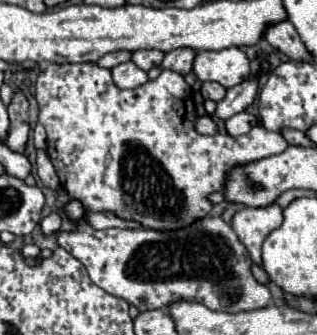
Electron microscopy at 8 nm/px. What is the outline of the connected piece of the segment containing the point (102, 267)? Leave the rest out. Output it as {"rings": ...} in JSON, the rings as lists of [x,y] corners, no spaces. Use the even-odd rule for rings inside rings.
{"rings":[[[204,217],[178,231],[156,231],[156,229],[92,229],[82,227],[70,233],[58,233],[58,245],[72,253],[88,271],[90,279],[114,297],[122,297],[138,311],[152,311],[170,307],[176,301],[196,301],[212,311],[242,313],[262,309],[270,303],[270,291],[258,283],[252,275],[252,259],[248,249],[242,245],[232,225],[220,217]]]}

